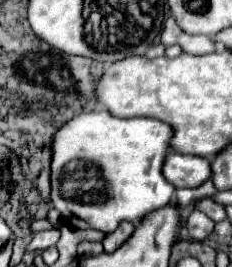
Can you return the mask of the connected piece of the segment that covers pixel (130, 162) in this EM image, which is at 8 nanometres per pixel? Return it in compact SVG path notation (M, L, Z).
M91 111L91 113L81 113L77 117L73 117L73 121L67 121L65 125L61 125L61 129L57 129L57 133L53 135L53 161L51 161L51 203L57 207L57 211L63 215L63 221L67 221L69 225L73 225L75 229L103 229L113 231L117 229L117 225L127 219L127 221L139 221L141 217L145 217L149 211L155 211L159 207L165 207L173 193L175 187L171 183L165 181L163 173L161 173L161 165L165 161L165 153L169 149L169 139L173 135L173 129L159 121L159 119L151 119L151 117L129 117L129 119L119 119L113 117L109 111Z

